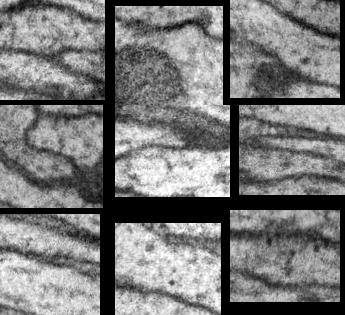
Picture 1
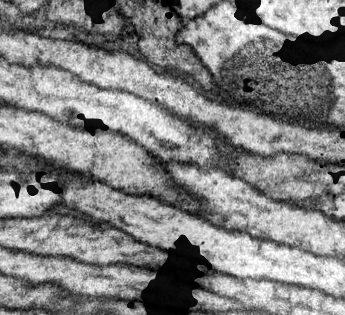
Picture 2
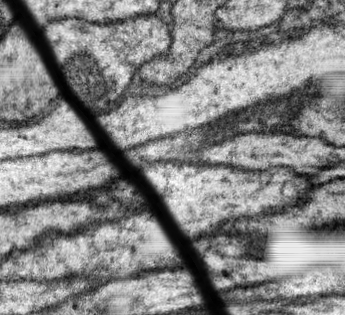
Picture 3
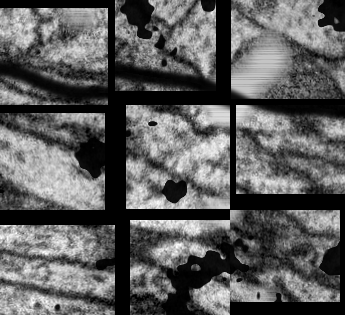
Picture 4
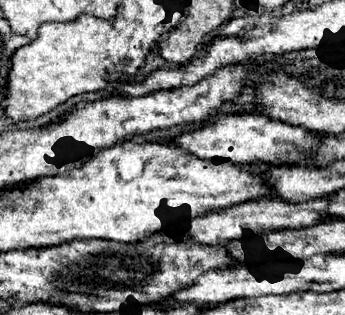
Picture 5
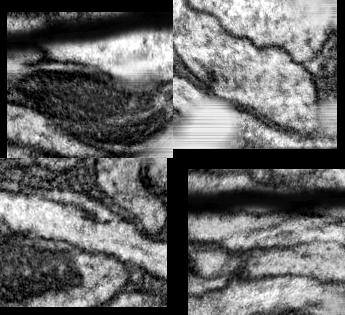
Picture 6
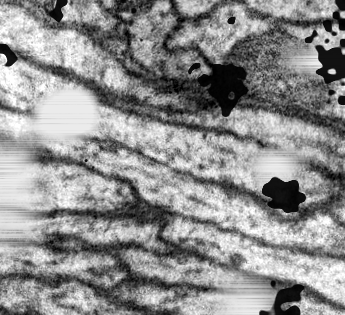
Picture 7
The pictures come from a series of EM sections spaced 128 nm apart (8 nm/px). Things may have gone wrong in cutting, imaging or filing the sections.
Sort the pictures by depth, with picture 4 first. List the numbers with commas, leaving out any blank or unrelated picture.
4, 2, 7, 1, 3, 5, 6

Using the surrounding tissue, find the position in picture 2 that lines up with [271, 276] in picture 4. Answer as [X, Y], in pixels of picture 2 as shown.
[280, 299]

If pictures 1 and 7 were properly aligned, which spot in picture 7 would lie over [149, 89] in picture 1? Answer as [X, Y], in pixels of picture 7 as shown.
[275, 75]

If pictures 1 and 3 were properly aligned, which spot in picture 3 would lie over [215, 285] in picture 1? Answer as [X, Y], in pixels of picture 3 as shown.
[224, 79]

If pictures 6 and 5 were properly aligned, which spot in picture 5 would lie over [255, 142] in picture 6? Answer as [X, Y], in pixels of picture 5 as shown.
[88, 124]

